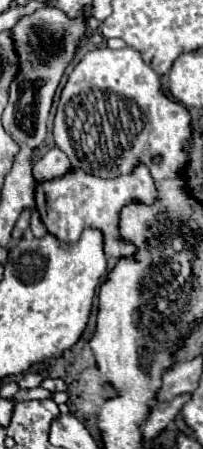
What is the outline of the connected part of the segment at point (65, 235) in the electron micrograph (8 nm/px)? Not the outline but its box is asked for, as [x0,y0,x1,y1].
[35,163,157,267]

